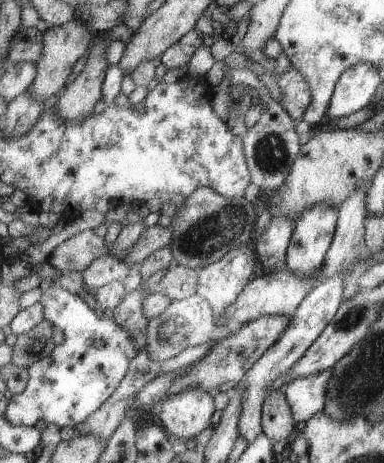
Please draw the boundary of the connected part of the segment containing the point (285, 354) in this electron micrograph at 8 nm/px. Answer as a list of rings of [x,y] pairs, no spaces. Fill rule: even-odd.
[[[344,273],[344,275],[328,279],[324,283],[318,283],[313,291],[308,294],[308,297],[300,303],[300,307],[292,316],[292,323],[284,331],[284,335],[281,335],[277,343],[262,355],[239,384],[244,387],[244,405],[242,405],[244,411],[242,417],[240,417],[239,430],[240,435],[248,443],[254,443],[258,437],[263,435],[263,403],[268,391],[276,383],[276,379],[288,373],[293,365],[296,365],[306,355],[312,344],[322,335],[322,331],[328,327],[328,323],[336,317],[336,313],[338,313],[338,309],[344,301],[346,279],[348,279],[348,275]]]

